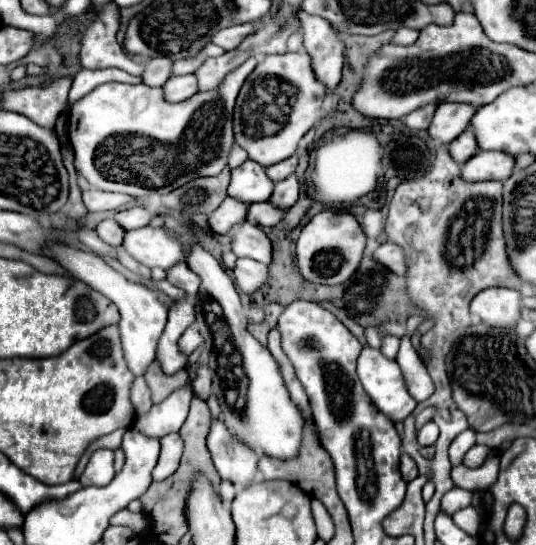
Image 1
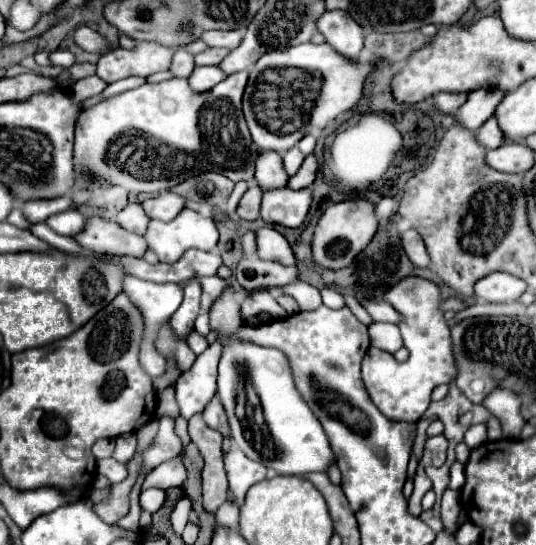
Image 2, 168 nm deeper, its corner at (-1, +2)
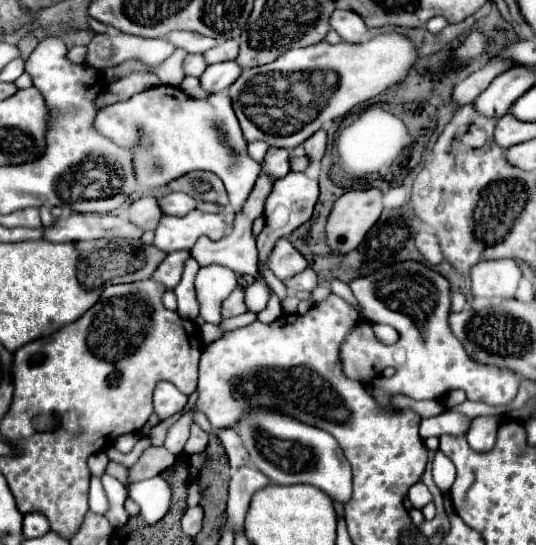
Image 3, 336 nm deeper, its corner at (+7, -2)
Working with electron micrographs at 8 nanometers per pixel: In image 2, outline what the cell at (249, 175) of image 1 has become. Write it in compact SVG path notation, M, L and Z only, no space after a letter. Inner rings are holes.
M266 150L256 160L256 182L262 186L262 190L268 188L282 188L288 184L288 174L284 172L282 156L278 152Z

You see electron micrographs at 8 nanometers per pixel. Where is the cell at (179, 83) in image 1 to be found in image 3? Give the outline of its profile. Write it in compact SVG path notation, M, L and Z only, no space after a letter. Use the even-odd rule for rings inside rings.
M234 60L232 62L212 64L200 76L200 86L206 92L222 92L222 90L226 90L240 76L240 72L242 70L240 70L240 66Z

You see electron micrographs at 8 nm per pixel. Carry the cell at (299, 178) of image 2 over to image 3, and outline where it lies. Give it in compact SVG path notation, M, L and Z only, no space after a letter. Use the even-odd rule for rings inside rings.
M318 130L314 136L310 136L304 142L304 148L306 148L306 156L310 158L310 164L320 162L324 156L324 150L326 150L326 132Z

